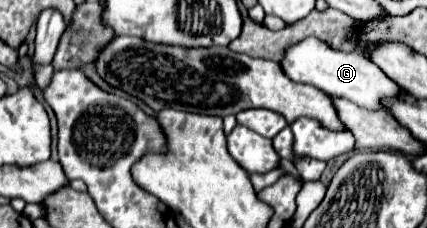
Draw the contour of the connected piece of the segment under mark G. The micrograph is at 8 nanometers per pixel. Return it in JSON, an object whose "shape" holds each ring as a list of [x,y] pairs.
{"shape":[[[306,37],[300,43],[284,49],[280,67],[284,75],[292,81],[314,85],[332,97],[348,97],[350,101],[356,101],[360,107],[366,109],[384,109],[380,105],[380,97],[396,97],[396,93],[400,93],[400,87],[392,83],[392,79],[388,79],[384,73],[380,73],[380,69],[376,69],[372,61],[358,53],[332,49],[324,41],[318,41],[316,37]]]}

